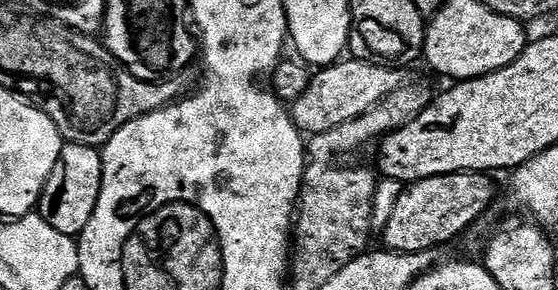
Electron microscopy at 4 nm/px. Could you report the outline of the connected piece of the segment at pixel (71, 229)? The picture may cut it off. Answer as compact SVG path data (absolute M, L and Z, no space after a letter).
M63 143L60 158L56 166L52 166L52 174L38 200L37 215L42 216L44 222L52 226L52 230L60 230L60 234L77 238L88 226L88 222L92 222L92 214L96 210L101 189L101 151L92 146Z

